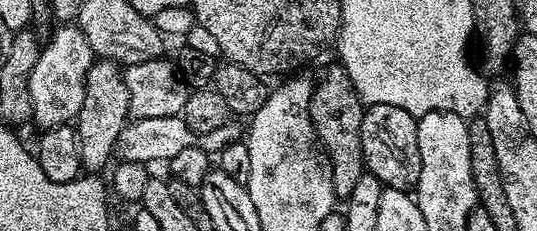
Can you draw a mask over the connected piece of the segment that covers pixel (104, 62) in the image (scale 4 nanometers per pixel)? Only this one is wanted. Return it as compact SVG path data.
M97 59L85 75L83 105L75 120L77 149L82 168L86 172L100 172L100 167L114 154L119 133L130 119L129 98L122 68L112 59Z

